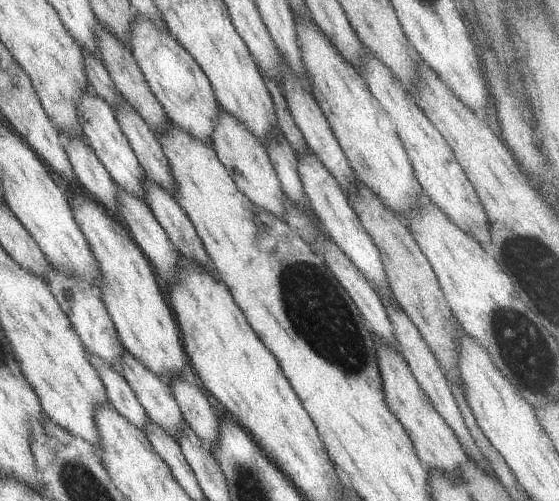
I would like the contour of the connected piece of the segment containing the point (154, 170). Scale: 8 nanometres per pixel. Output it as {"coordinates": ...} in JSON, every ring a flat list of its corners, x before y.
{"coordinates":[[123,98,121,101,117,101,117,105,112,107,112,111,119,121,121,131,129,139,129,145,131,145,133,153,137,155,146,178,173,195,175,183,173,183,171,167,169,167,169,161,165,158,165,153,159,145,154,129,151,129,143,121,143,117]]}

